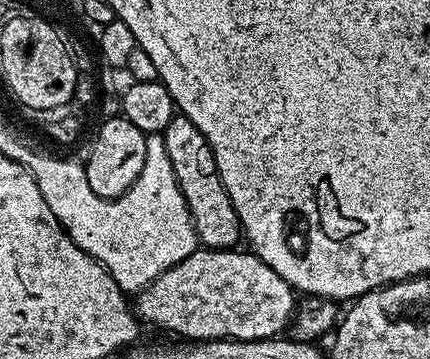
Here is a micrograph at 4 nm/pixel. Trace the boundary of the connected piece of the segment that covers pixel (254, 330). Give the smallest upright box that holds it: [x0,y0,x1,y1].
[133,249,297,341]

